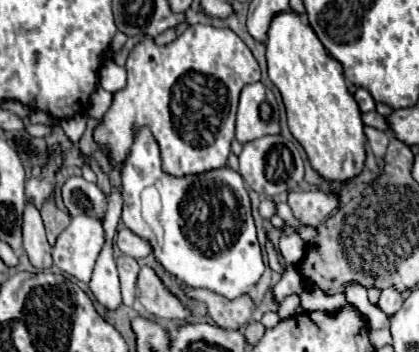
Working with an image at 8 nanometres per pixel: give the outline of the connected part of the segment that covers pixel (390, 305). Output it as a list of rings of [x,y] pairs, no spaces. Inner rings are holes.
[[[393,287],[383,289],[381,301],[379,301],[379,309],[381,311],[385,311],[391,317],[391,311],[399,311],[401,305],[403,305],[403,295],[397,289],[393,289]]]

